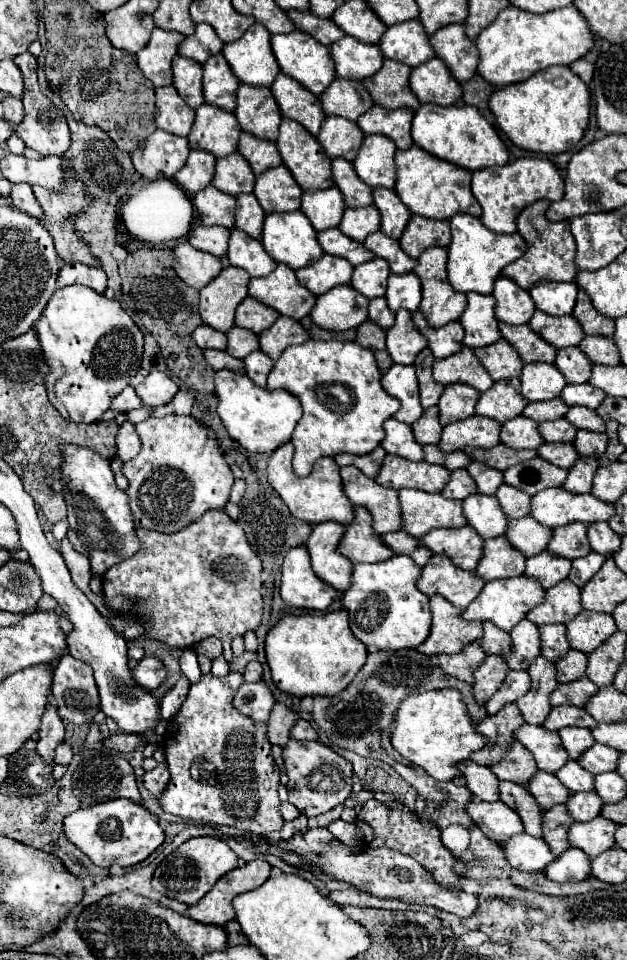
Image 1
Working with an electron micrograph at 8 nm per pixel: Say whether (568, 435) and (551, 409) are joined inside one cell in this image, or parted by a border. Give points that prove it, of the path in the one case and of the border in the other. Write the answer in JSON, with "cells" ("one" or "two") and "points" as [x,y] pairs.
{"cells":"two","points":[[538,423],[549,422],[559,420],[560,418],[564,418]]}

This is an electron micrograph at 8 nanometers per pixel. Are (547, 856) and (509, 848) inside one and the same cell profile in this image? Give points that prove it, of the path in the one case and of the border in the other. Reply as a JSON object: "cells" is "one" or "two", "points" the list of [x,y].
{"cells":"one","points":[[528,846]]}

